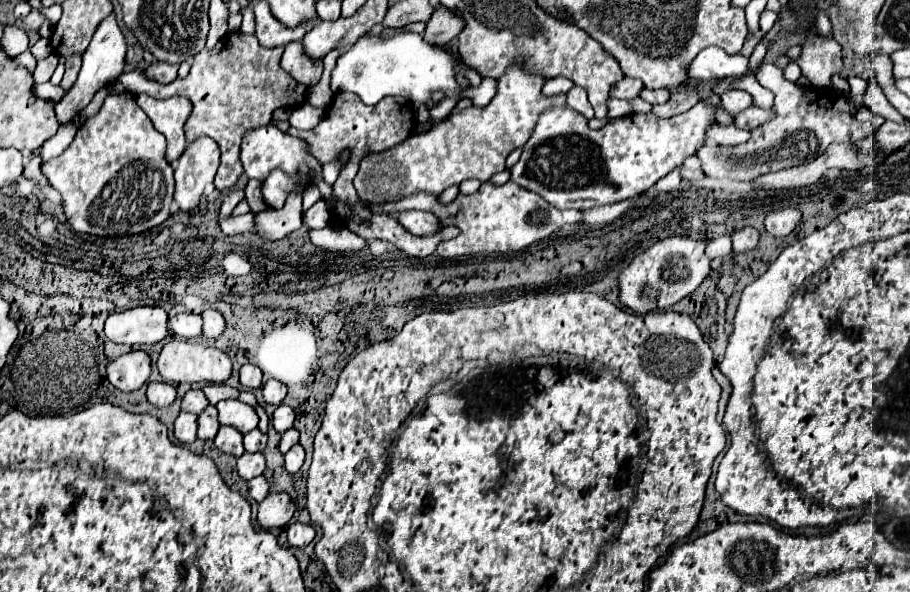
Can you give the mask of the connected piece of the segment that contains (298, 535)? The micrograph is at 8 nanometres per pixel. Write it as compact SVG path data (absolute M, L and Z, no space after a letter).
M292 522L292 524L288 524L286 534L288 534L290 546L294 546L294 548L304 548L304 546L308 546L308 544L314 540L316 530L314 530L310 524Z

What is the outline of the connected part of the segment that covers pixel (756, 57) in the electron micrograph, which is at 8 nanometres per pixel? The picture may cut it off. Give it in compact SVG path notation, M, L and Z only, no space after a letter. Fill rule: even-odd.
M760 42L754 49L750 60L749 60L749 69L755 71L759 68L759 64L763 61L767 52L767 47Z

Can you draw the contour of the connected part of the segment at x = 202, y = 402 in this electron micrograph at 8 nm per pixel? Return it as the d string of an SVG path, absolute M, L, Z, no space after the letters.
M188 390L184 396L182 396L182 412L192 412L192 414L198 414L202 412L202 408L208 406L208 400L204 396L202 390Z

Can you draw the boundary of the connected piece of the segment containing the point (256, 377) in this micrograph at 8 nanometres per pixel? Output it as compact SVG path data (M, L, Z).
M244 364L240 368L240 384L244 388L260 388L262 386L262 370L254 364Z

